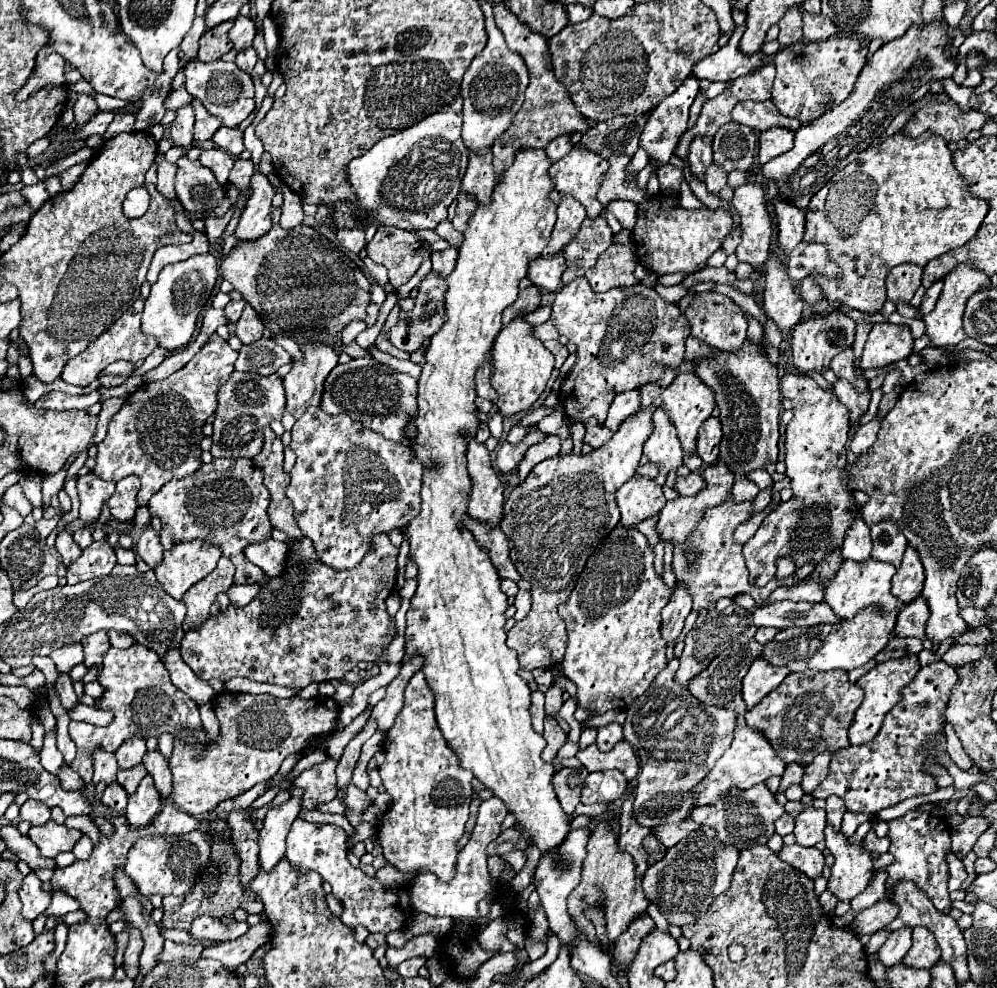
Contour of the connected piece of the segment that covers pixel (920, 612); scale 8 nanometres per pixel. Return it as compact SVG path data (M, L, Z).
M922 595L912 603L906 603L904 609L898 613L896 621L898 637L924 637L924 623L930 617L930 607Z

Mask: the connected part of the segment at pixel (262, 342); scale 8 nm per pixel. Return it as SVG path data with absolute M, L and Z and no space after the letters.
M258 339L256 343L242 345L234 367L236 367L236 371L272 375L278 371L278 367L282 367L290 361L292 361L290 353L284 351L282 347L278 347L272 339Z

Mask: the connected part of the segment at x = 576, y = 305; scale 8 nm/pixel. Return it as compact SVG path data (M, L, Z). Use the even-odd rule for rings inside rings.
M586 277L574 279L572 283L564 285L556 293L550 321L560 331L560 335L568 337L568 341L578 345L578 353L576 353L578 361L568 373L566 381L562 383L560 403L566 409L568 417L582 423L586 423L592 417L604 423L608 415L608 407L618 393L642 387L642 383L654 379L654 371L650 371L650 363L654 359L658 359L658 363L666 363L666 367L676 369L684 361L684 343L686 343L684 335L690 337L690 323L686 323L678 305L664 301L652 287L646 287L642 283L632 287L616 287L606 293L594 293Z

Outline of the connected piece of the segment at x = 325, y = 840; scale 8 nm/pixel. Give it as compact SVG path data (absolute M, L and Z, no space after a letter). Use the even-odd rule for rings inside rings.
M298 817L288 831L286 843L288 843L286 857L294 869L302 873L312 869L332 885L332 893L342 901L344 911L340 921L346 923L346 927L364 925L370 933L382 935L406 927L406 919L410 915L408 889L384 889L376 877L368 877L360 869L354 869L346 859L346 833L342 827L316 825Z

